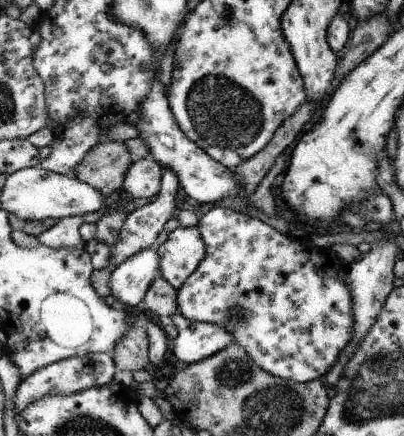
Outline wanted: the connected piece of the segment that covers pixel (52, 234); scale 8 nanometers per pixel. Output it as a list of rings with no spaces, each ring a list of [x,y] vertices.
[[[74,215],[57,220],[56,225],[37,237],[38,241],[52,249],[74,249],[74,247],[84,249],[86,243],[78,231],[84,223],[82,217],[82,215]]]

